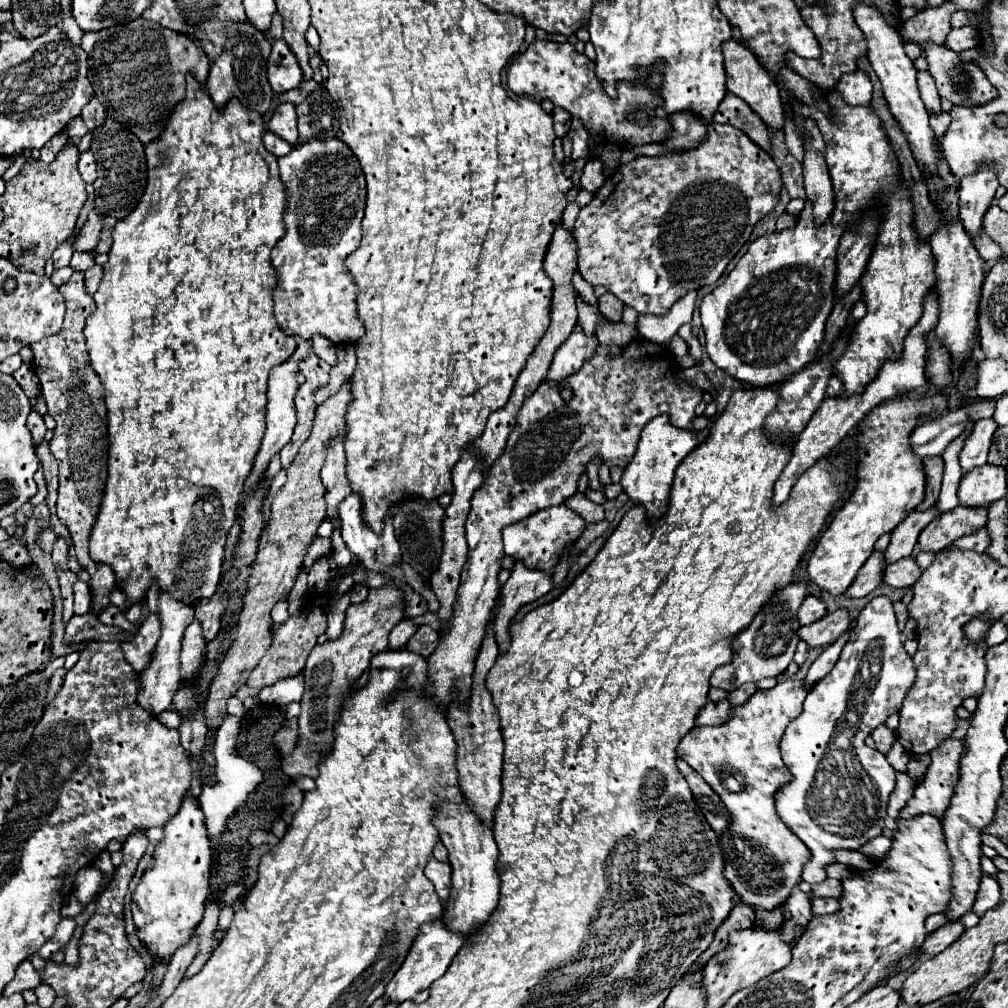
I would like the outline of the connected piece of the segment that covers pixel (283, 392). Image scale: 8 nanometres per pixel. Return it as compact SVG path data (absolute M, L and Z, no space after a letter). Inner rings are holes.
M291 335L291 337L297 339L297 351L291 355L289 361L285 361L285 363L279 365L279 367L275 367L275 371L271 371L271 375L269 375L269 391L267 391L267 431L265 431L261 449L259 449L259 453L257 453L257 457L255 457L253 471L251 471L251 475L247 477L247 481L245 481L245 493L243 493L243 497L249 493L251 487L257 485L257 481L259 481L261 473L267 469L271 457L277 455L277 453L289 443L289 439L291 439L291 435L293 435L293 427L295 427L295 405L293 405L293 399L295 399L297 389L299 389L299 383L297 383L297 377L295 377L295 375L299 373L299 363L309 357L309 347L311 347L311 343L305 341L305 339L299 339L299 335Z

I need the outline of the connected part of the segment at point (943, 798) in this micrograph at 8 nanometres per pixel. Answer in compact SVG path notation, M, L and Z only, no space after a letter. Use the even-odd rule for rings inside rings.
M945 739L937 749L933 749L929 755L931 755L931 765L927 769L927 775L925 779L915 787L915 793L911 797L911 801L907 803L907 807L901 811L901 817L903 819L913 819L917 815L923 815L923 813L929 813L929 815L935 815L935 817L943 817L949 803L951 803L951 797L955 793L955 785L959 781L959 761L961 761L961 755L963 755L963 741L957 741L957 739Z

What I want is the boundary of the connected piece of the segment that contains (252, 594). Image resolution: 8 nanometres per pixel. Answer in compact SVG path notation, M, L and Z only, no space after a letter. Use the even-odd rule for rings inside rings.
M345 383L339 393L335 393L323 405L317 407L313 431L311 431L309 439L301 445L291 467L287 469L287 483L273 497L271 519L263 529L263 535L259 541L259 555L257 555L257 561L255 561L255 567L253 567L251 579L249 579L249 591L245 595L245 605L239 615L237 637L231 643L229 651L225 653L225 659L223 659L217 675L211 681L209 697L203 707L205 723L213 731L217 731L221 727L223 719L227 717L227 699L233 697L241 685L245 685L247 675L257 667L259 659L267 653L267 647L271 645L271 609L277 601L289 597L289 591L295 585L295 579L303 565L307 547L313 543L313 539L317 537L317 527L327 517L325 515L327 505L323 499L325 489L323 489L319 471L325 463L327 449L329 449L333 437L337 437L337 435L345 437L345 433L347 433L345 411L347 411L349 403L351 403L351 383Z

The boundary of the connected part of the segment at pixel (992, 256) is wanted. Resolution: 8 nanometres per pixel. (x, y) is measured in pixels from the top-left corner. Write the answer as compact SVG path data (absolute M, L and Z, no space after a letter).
M985 233L977 235L975 241L973 241L975 249L979 251L979 255L985 259L985 261L997 261L1003 257L1003 251L999 245L995 245L995 241L991 241Z

